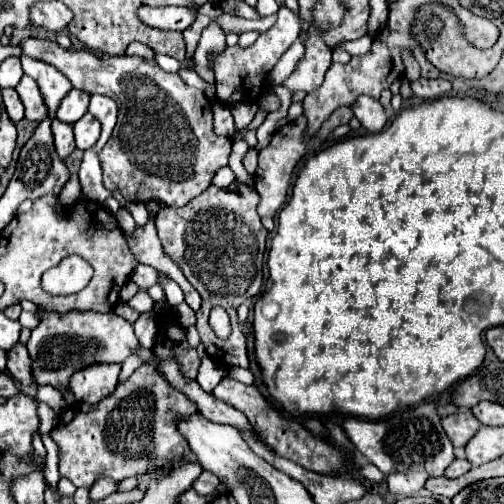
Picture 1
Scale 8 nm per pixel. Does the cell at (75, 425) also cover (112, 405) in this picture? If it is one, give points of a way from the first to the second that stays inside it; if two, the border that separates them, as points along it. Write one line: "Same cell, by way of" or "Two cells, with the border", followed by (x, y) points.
Same cell, by way of (93, 414)

